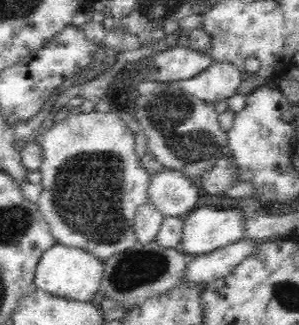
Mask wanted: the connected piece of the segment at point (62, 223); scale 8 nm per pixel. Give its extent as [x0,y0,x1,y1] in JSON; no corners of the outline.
[32,110,149,259]

